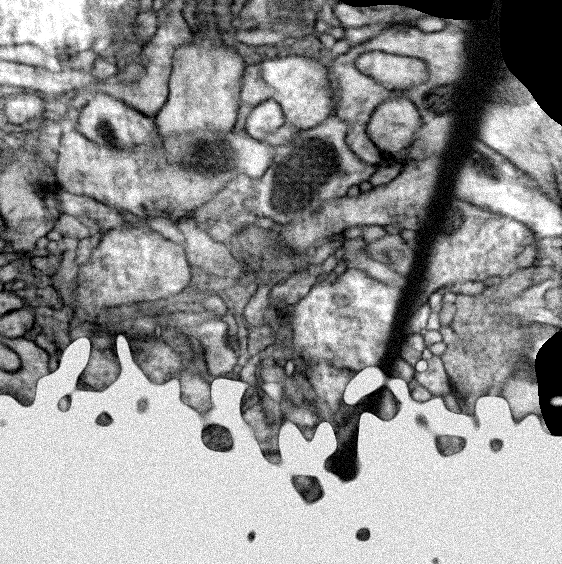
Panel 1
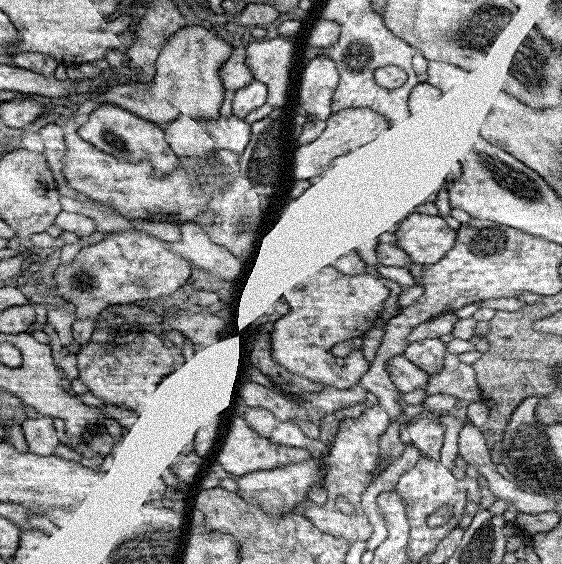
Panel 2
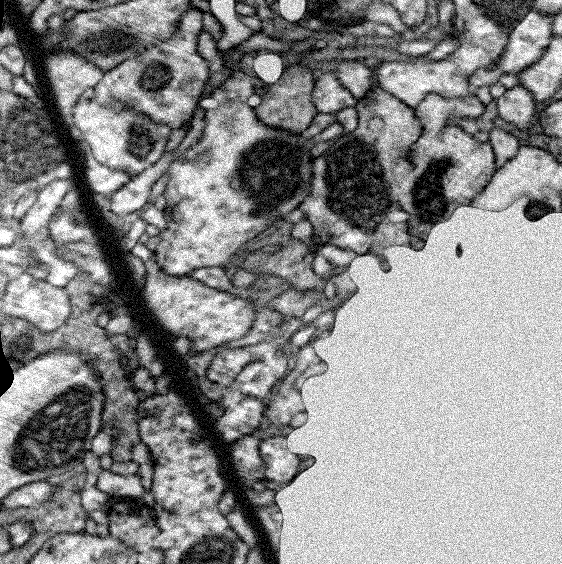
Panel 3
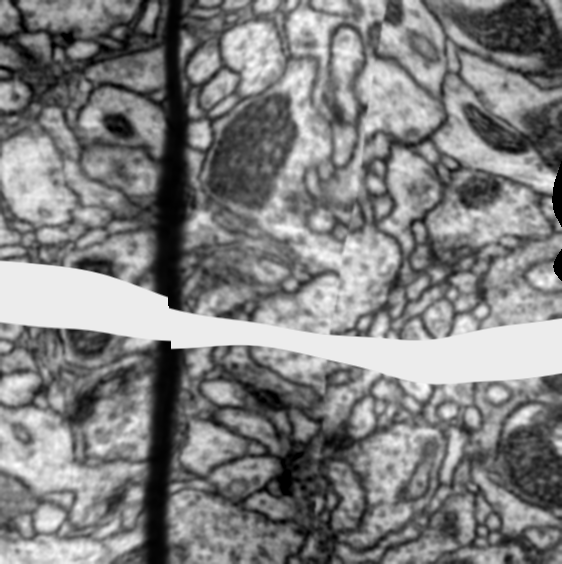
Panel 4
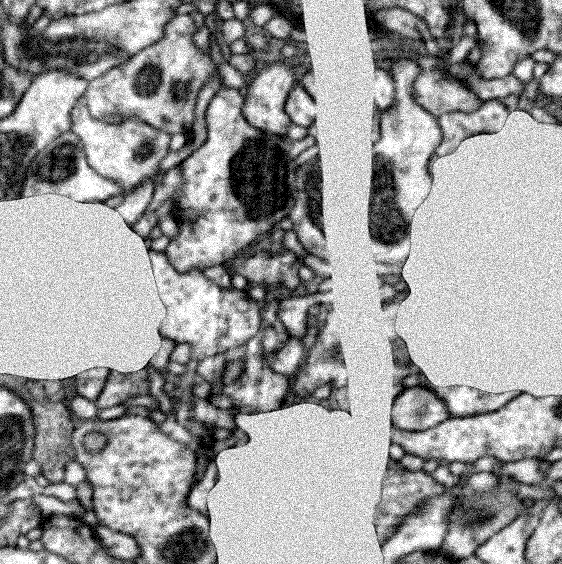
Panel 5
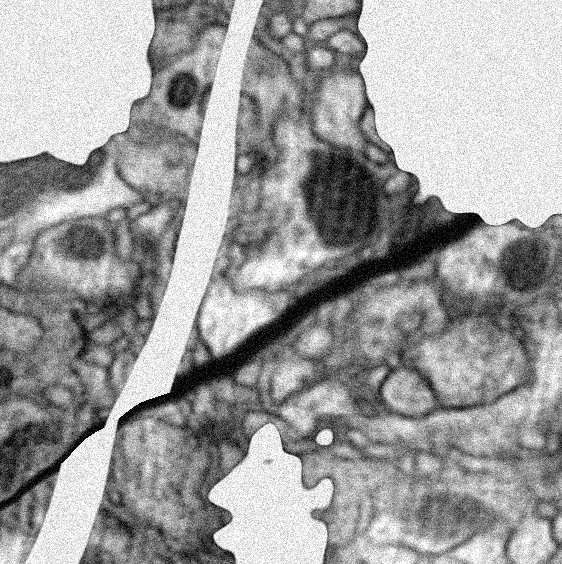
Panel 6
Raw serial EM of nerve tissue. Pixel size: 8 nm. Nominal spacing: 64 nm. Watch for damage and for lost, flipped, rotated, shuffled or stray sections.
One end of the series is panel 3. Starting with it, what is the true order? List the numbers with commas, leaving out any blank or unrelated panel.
3, 5, 6, 4, 2, 1

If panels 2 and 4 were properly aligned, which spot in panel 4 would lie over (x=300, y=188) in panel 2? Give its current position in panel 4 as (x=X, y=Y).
(x=340, y=231)

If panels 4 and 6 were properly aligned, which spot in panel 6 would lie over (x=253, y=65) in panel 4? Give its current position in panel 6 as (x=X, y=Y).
(x=339, y=117)

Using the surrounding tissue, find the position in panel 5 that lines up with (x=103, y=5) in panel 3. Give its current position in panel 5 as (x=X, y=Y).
(x=92, y=11)

